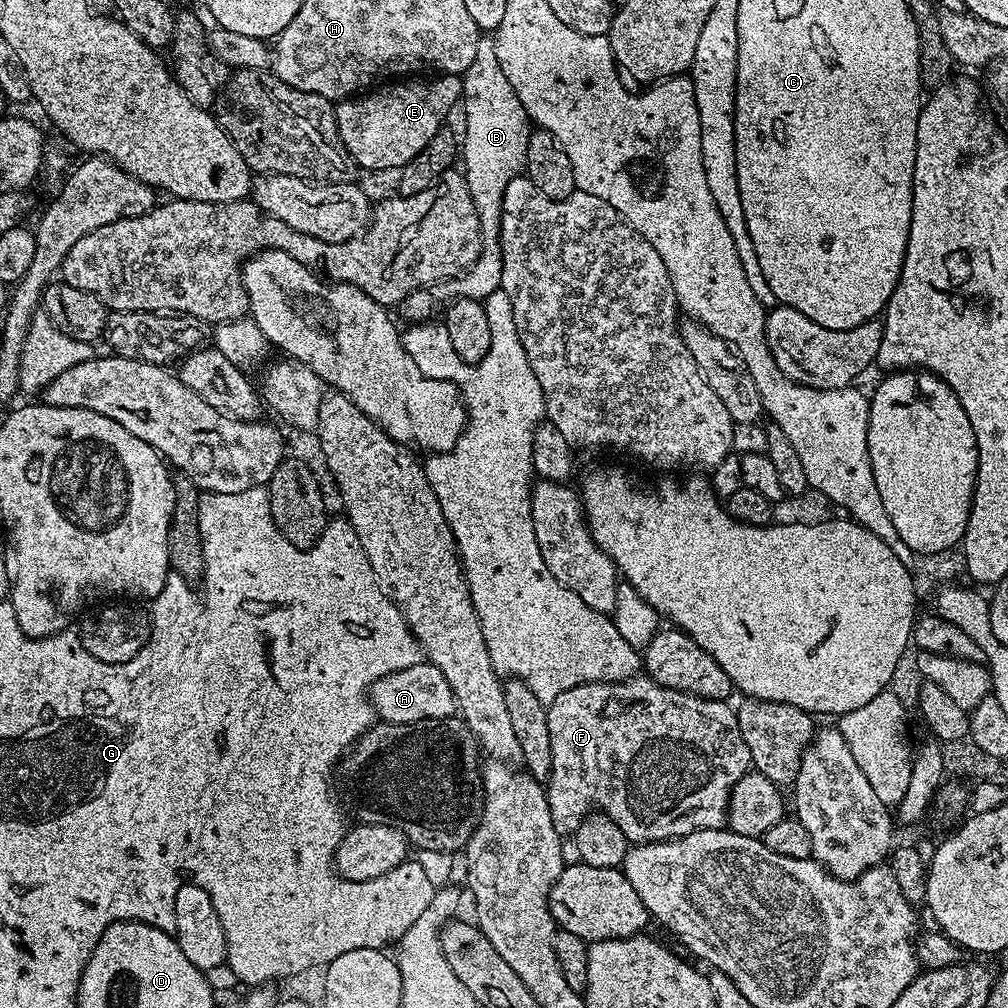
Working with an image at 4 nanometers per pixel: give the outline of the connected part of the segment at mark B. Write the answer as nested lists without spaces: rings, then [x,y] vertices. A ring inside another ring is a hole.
[[[481,35],[478,42],[478,50],[474,54],[474,62],[470,62],[468,69],[462,73],[464,81],[464,94],[462,97],[462,109],[464,108],[464,136],[462,132],[462,175],[470,186],[470,198],[474,198],[474,206],[480,215],[480,233],[484,248],[480,256],[466,272],[447,281],[449,297],[465,296],[483,301],[490,294],[500,291],[502,282],[502,254],[500,253],[500,219],[502,218],[502,194],[506,192],[506,186],[514,177],[524,172],[524,159],[526,158],[526,146],[533,129],[522,102],[518,102],[518,94],[514,94],[514,86],[506,78],[502,66],[498,63],[498,50],[495,39],[491,35]]]

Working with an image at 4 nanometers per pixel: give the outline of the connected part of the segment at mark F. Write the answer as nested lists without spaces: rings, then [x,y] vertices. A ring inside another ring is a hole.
[[[637,674],[628,680],[619,680],[617,684],[579,684],[570,690],[562,690],[562,694],[558,694],[558,698],[554,698],[554,702],[547,705],[547,709],[552,765],[546,781],[546,791],[550,806],[550,822],[554,822],[554,830],[560,837],[571,837],[578,830],[584,817],[593,810],[599,810],[603,815],[610,817],[633,845],[649,844],[655,840],[672,840],[675,836],[685,836],[698,830],[725,827],[732,788],[738,782],[738,778],[742,778],[752,768],[750,749],[742,739],[742,730],[738,730],[736,710],[731,703],[670,690],[654,682],[647,674]]]

